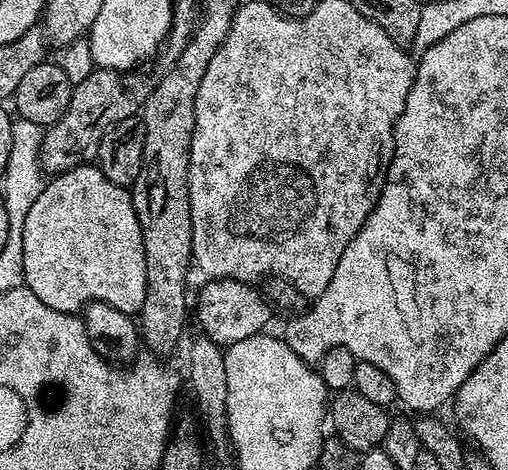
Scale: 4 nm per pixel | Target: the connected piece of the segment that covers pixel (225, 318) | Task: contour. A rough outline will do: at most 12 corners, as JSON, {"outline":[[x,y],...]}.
{"outline":[[203,281],[194,324],[227,346],[261,335],[274,309],[259,287]]}

